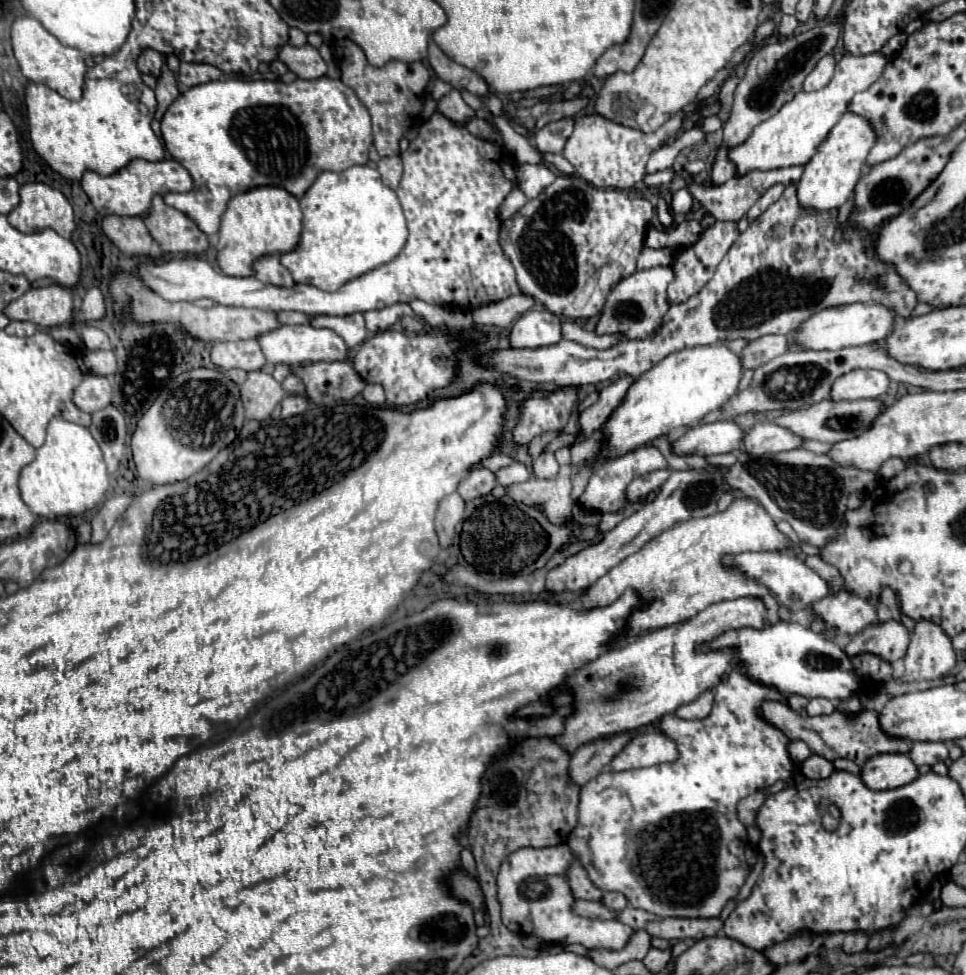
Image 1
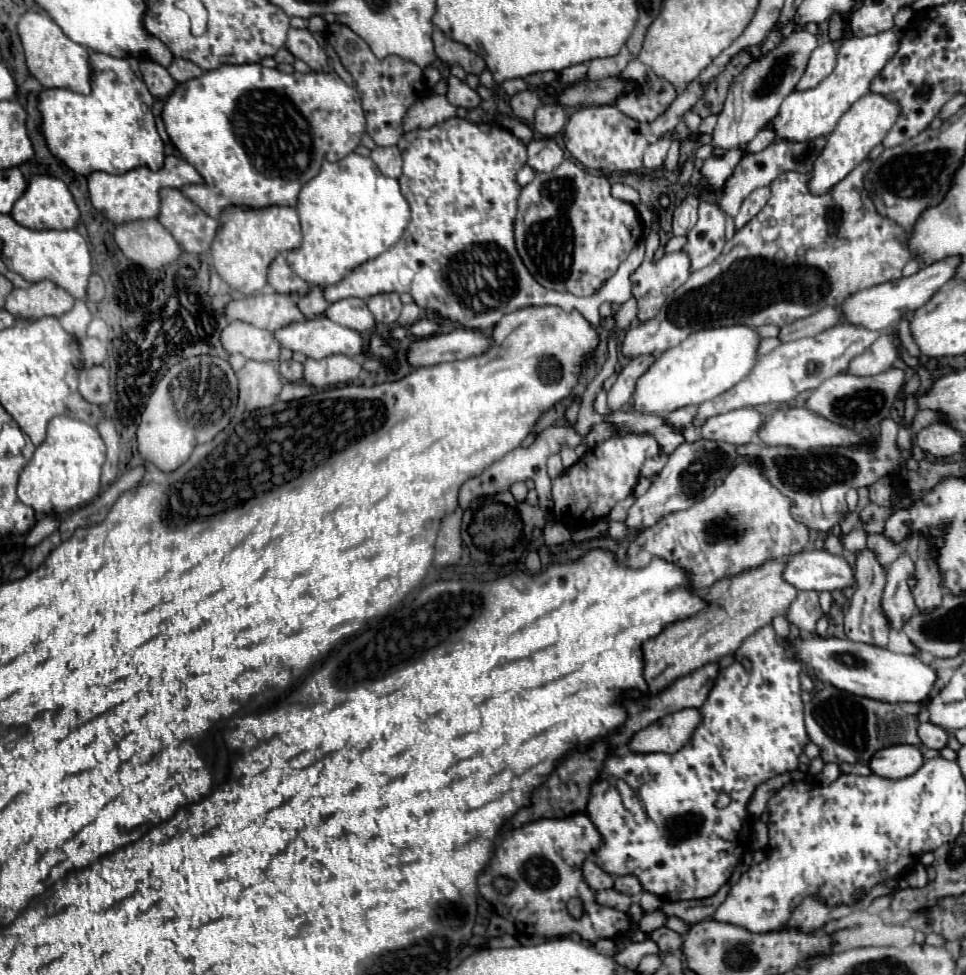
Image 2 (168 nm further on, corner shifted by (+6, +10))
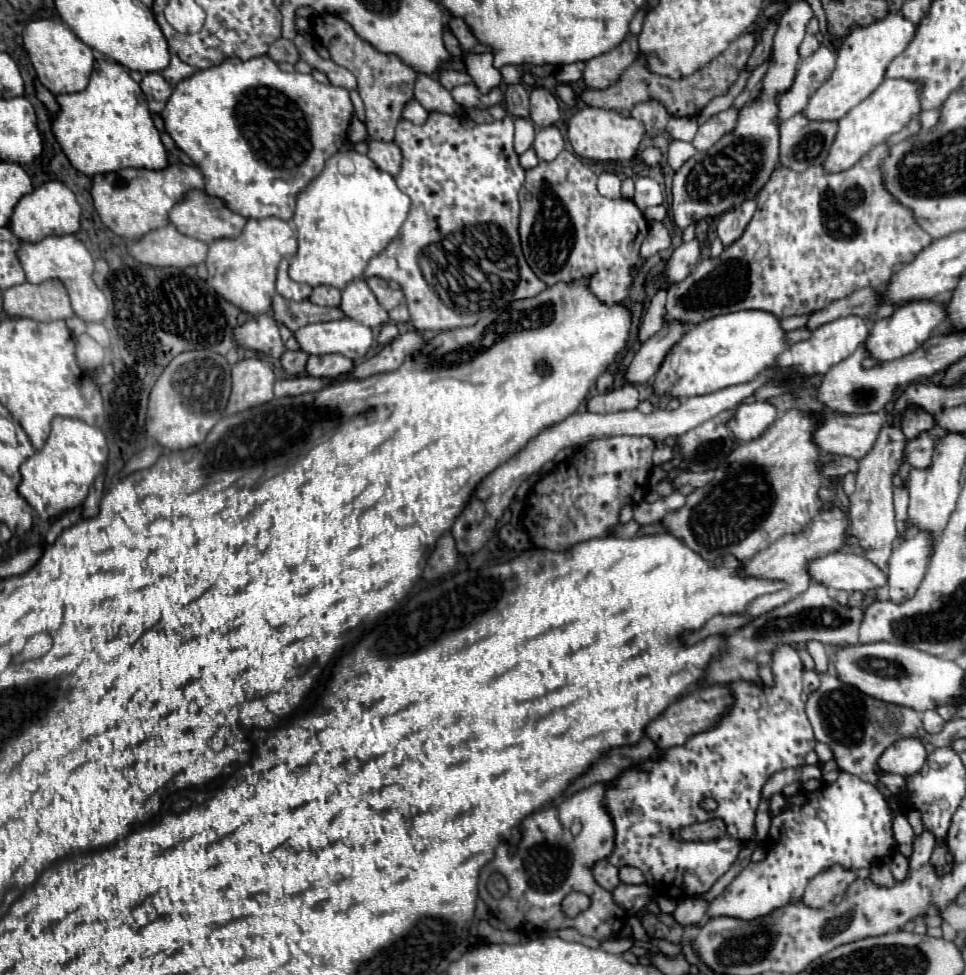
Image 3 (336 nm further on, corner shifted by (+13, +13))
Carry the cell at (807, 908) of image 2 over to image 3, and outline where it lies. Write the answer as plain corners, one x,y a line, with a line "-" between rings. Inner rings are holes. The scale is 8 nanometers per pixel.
832,866
826,872
820,872
818,876
814,876
804,892
802,902
812,906
812,908
824,908
832,902
832,898
836,894
844,894
848,884
856,878
854,870
842,868
842,866

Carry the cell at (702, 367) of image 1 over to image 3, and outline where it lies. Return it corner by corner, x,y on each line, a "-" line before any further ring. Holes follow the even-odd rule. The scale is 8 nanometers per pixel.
740,310
740,312
726,314
726,316
714,316
714,320
704,320
702,324
696,324
692,330
688,330
686,336
682,336
682,340
670,350
660,370
656,372
654,390
656,394
672,394
676,398
686,398
686,396
710,394
726,386
744,384
744,382
754,380
758,372
764,372
766,368
770,368
776,356
784,352
788,346
790,344
786,342
786,330
782,330
780,318
770,312

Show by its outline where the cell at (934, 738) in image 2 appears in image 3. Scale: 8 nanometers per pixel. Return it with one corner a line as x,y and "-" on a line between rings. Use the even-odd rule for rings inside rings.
936,710
924,712
922,714
922,722
924,722
924,728
926,728
928,734
938,734
944,728
944,724
946,724
946,720

